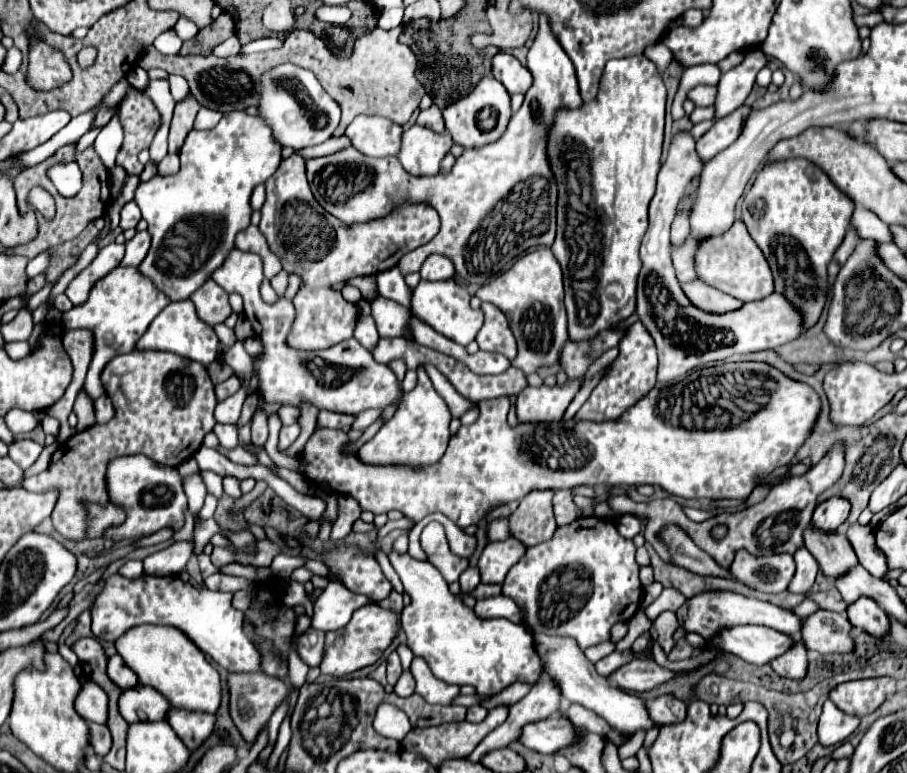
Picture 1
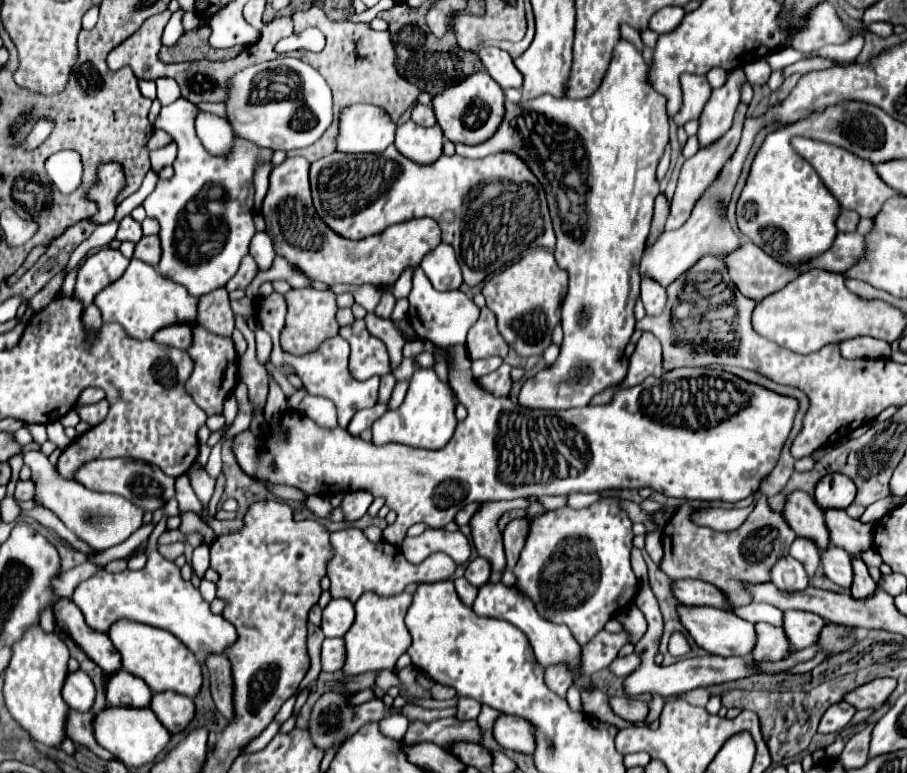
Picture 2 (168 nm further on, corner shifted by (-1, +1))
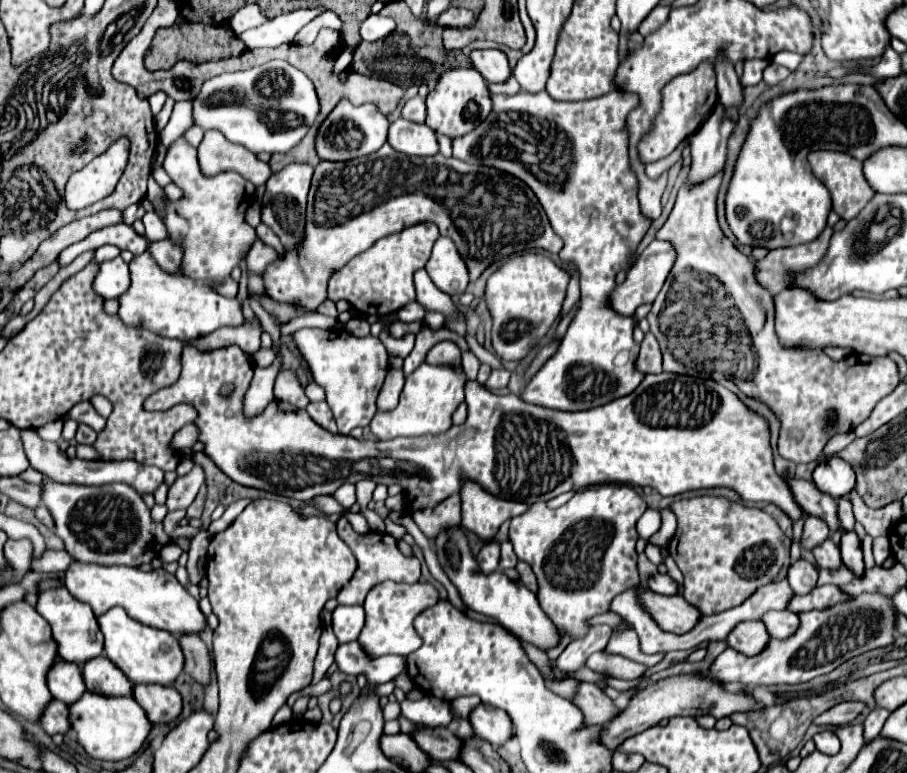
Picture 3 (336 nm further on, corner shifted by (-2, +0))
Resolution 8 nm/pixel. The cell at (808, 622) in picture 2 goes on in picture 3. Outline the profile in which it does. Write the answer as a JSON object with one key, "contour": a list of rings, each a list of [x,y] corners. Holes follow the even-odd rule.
{"contour":[[[788,610],[768,612],[768,614],[764,614],[762,622],[766,624],[770,636],[778,638],[778,640],[790,638],[792,634],[796,634],[796,630],[800,626],[800,618],[794,612],[788,612]]]}

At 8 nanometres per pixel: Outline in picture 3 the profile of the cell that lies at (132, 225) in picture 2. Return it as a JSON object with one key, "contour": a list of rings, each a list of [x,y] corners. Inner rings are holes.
{"contour":[[[114,224],[114,226],[108,226],[108,228],[96,230],[88,238],[84,238],[84,240],[68,246],[66,250],[62,250],[62,254],[58,256],[58,262],[60,262],[60,266],[66,266],[78,254],[82,254],[86,250],[94,250],[94,248],[104,246],[104,244],[114,244],[120,250],[130,250],[134,256],[138,256],[138,254],[142,254],[146,250],[148,240],[144,236],[140,236],[132,226]]]}

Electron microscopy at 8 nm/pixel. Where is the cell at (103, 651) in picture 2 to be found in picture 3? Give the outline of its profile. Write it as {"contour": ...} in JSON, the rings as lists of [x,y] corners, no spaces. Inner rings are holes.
{"contour":[[[52,588],[52,590],[42,592],[38,596],[36,610],[52,626],[54,638],[60,644],[60,658],[64,658],[66,662],[84,666],[84,662],[90,662],[104,654],[104,636],[102,636],[96,616],[92,614],[92,608],[88,604],[82,604],[76,598],[72,598],[72,594],[66,588]]]}

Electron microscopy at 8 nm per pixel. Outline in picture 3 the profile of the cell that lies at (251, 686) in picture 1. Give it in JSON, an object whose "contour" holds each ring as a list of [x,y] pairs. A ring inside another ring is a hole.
{"contour":[[[188,634],[188,636],[180,636],[180,646],[184,650],[184,658],[186,658],[186,666],[184,670],[202,686],[208,686],[212,680],[212,656],[208,646],[200,640],[200,636],[196,634]]]}

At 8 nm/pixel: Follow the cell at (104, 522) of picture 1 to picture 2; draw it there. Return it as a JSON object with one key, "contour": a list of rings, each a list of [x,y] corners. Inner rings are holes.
{"contour":[[[25,451],[23,461],[31,467],[33,473],[31,481],[35,483],[35,503],[53,511],[67,529],[71,529],[81,541],[85,541],[93,549],[105,551],[113,545],[119,545],[143,525],[143,511],[137,505],[131,505],[131,501],[121,495],[91,491],[73,479],[61,477],[55,465],[41,451]]]}

